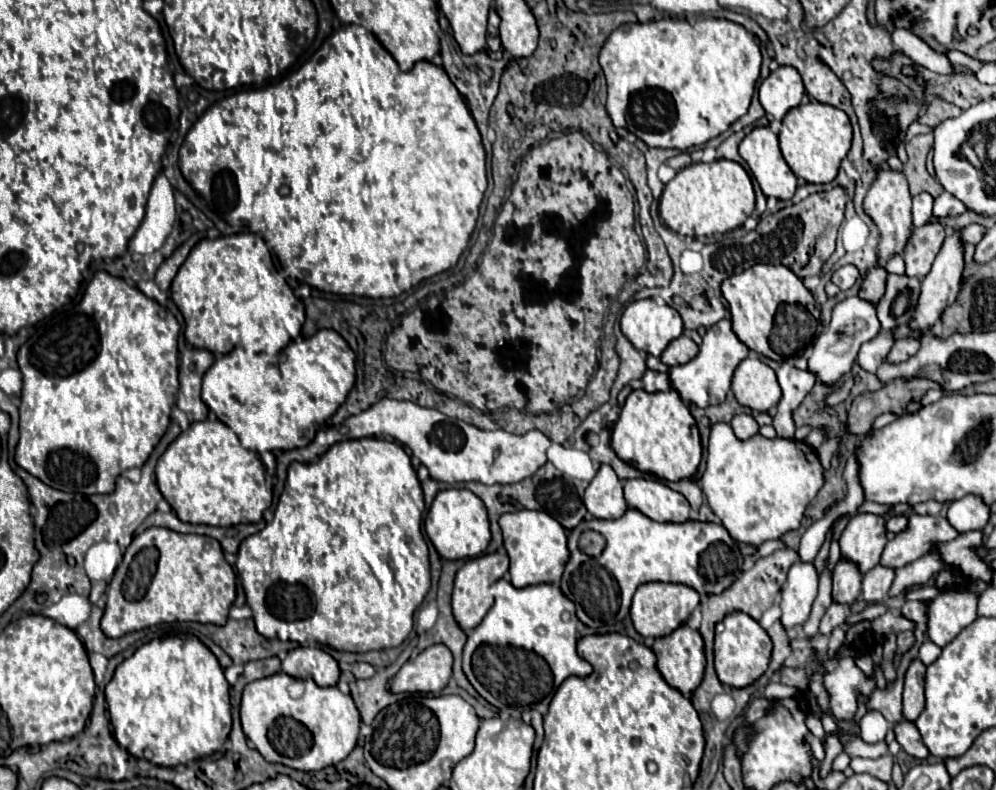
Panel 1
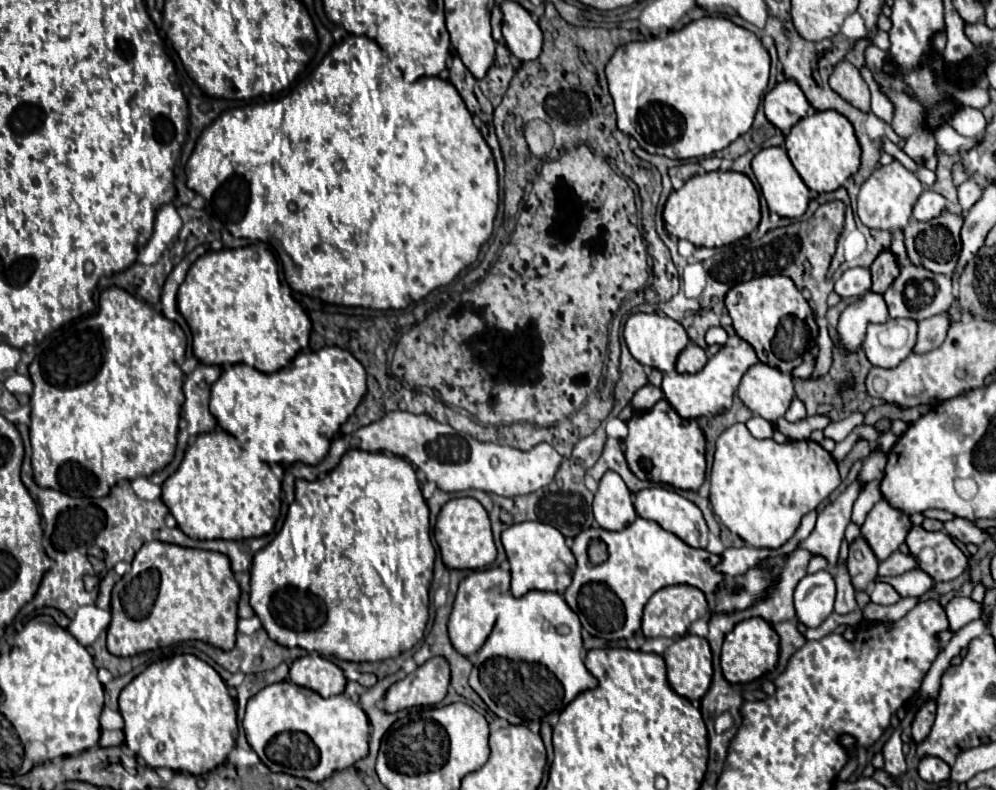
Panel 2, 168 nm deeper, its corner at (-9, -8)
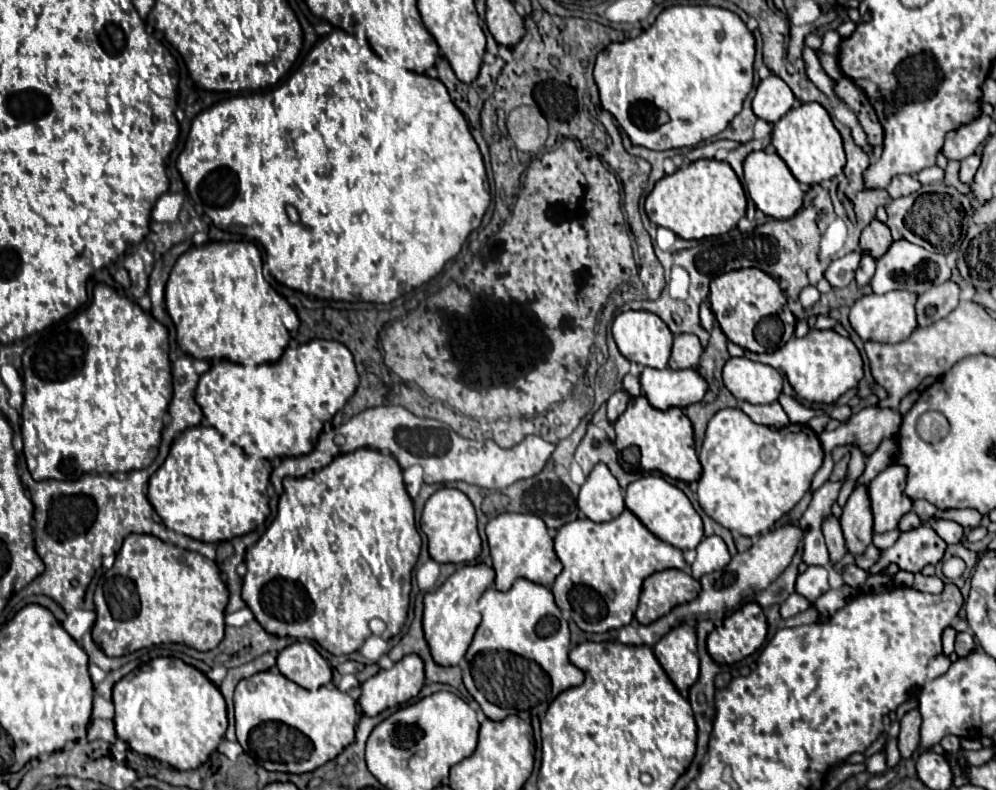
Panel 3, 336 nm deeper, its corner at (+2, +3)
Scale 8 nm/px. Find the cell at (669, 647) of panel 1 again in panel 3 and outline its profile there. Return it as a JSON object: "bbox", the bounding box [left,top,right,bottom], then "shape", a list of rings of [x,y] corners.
{"bbox":[654,625,698,691],"shape":[[[678,625],[668,631],[656,645],[654,655],[664,667],[666,675],[672,679],[678,691],[688,691],[698,679],[698,649],[696,649],[696,629],[690,625]]]}

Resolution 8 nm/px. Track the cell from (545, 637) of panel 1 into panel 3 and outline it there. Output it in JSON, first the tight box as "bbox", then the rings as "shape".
{"bbox":[460,579,584,721],"shape":[[[518,579],[512,585],[512,589],[504,593],[498,589],[486,589],[478,601],[478,611],[482,615],[482,623],[476,629],[476,635],[466,651],[466,657],[460,663],[460,669],[468,693],[478,701],[480,709],[488,719],[502,721],[508,715],[518,715],[522,711],[528,711],[530,715],[536,713],[542,717],[548,705],[562,691],[582,685],[584,673],[569,661],[571,649],[569,624],[556,607],[550,589],[532,583],[528,579]]]}

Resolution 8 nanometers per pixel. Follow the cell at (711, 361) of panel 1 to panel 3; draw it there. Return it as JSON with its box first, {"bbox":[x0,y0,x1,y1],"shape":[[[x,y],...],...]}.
{"bbox":[640,367,706,411],"shape":[[[644,367],[640,373],[642,393],[648,403],[660,411],[670,407],[688,407],[698,403],[706,393],[706,381],[698,375],[696,369],[652,369]]]}

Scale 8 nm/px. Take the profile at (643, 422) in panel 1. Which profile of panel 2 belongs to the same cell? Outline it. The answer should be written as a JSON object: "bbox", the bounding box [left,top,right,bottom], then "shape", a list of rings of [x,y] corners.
{"bbox":[625,398,705,490],"shape":[[[661,398],[647,412],[635,412],[629,424],[629,436],[625,438],[625,458],[635,476],[641,478],[641,460],[651,462],[651,470],[645,474],[651,482],[669,484],[681,490],[699,490],[705,480],[705,436],[697,420],[685,420]]]}

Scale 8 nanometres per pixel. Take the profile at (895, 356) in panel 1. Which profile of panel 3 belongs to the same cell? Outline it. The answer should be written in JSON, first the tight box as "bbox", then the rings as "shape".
{"bbox":[916,281,960,327],"shape":[[[946,281],[944,285],[932,285],[928,293],[922,293],[916,303],[916,313],[918,313],[918,325],[926,327],[932,325],[934,321],[940,321],[946,317],[960,299],[960,287],[956,281]]]}

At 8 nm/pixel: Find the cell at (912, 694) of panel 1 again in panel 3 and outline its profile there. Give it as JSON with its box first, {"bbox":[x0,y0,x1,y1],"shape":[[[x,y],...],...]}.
{"bbox":[898,711,920,759],"shape":[[[908,711],[900,721],[900,735],[898,735],[898,749],[904,759],[912,757],[912,753],[920,745],[920,711]]]}

